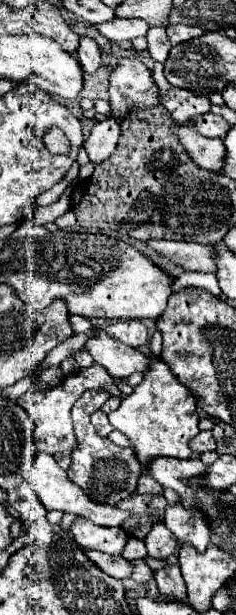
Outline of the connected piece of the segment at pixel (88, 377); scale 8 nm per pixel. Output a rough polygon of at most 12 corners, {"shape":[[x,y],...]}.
{"shape":[[101,365],[79,369],[51,389],[19,399],[35,423],[39,451],[77,449],[69,411],[83,391],[121,397]]}

